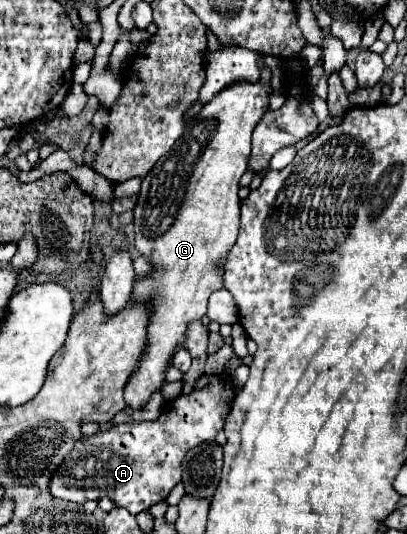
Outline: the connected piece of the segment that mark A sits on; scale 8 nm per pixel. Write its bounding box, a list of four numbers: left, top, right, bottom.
[50,374,238,514]

